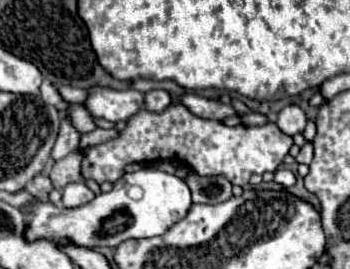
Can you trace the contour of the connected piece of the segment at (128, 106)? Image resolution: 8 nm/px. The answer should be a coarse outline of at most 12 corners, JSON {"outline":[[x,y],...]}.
{"outline":[[93,86],[85,108],[109,122],[129,120],[143,108],[137,90]]}

